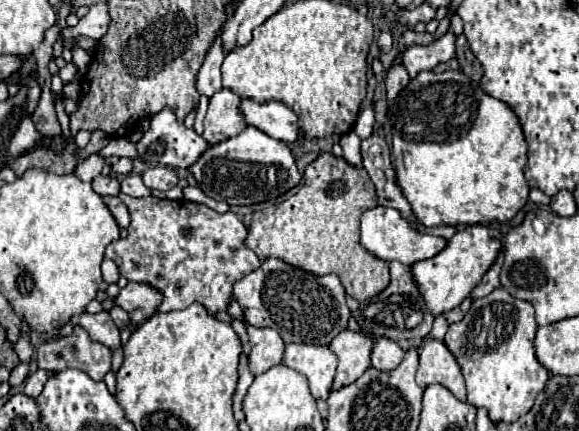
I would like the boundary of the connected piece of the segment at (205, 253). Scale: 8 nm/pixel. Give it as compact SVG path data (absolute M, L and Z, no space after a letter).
M119 193L131 213L127 239L107 247L105 257L113 259L123 277L137 283L147 283L163 293L159 313L187 309L191 303L201 303L209 313L225 311L231 301L231 287L237 279L255 271L261 261L245 247L247 229L235 213L217 213L207 205L191 201L169 201L143 197L135 199Z

